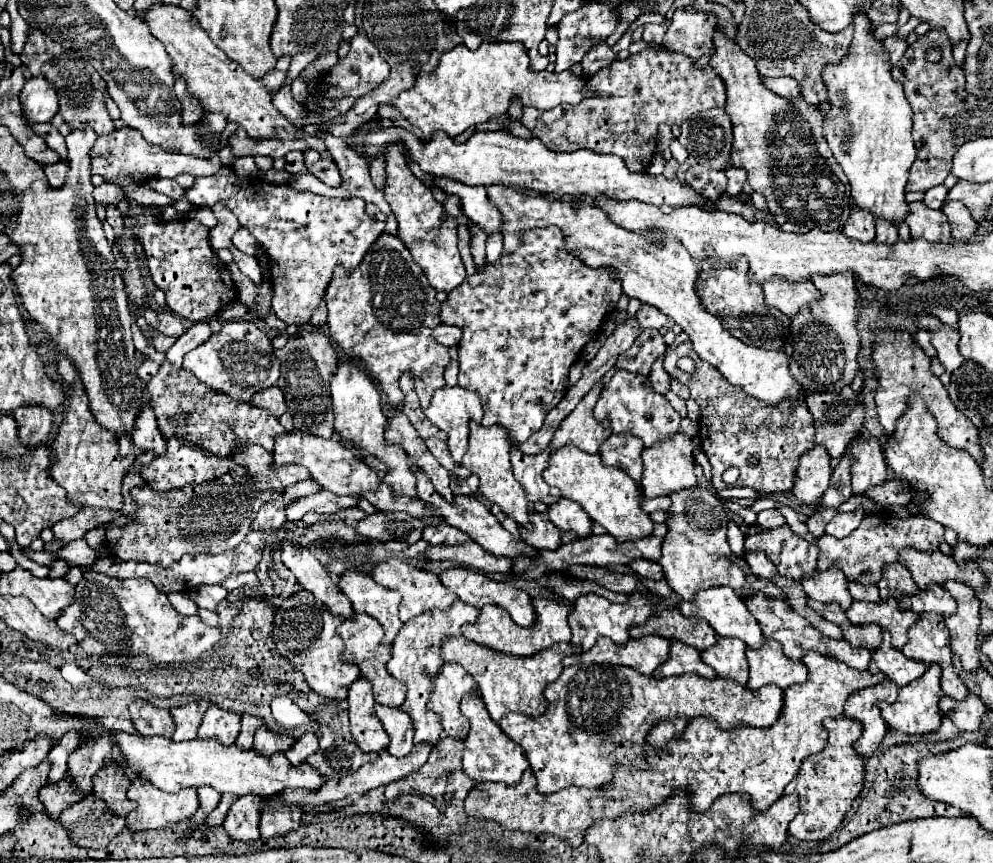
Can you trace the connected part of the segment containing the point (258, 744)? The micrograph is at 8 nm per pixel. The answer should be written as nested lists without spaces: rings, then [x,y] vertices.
[[[261,725],[255,733],[255,745],[253,747],[259,753],[269,755],[269,753],[277,753],[277,751],[287,751],[293,743],[295,743],[295,739],[291,735],[277,735],[267,725]]]

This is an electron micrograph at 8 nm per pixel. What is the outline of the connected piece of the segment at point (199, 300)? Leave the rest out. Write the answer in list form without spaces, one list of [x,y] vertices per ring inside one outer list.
[[[195,219],[155,221],[137,229],[137,237],[143,245],[151,277],[155,285],[165,293],[167,307],[193,323],[213,317],[219,309],[235,301],[235,285],[225,263],[215,257],[209,245],[209,229]]]

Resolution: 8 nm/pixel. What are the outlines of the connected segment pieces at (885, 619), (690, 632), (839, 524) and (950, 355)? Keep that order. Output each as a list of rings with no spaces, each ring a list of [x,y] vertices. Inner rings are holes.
[[[893,597],[879,603],[853,601],[851,607],[845,611],[845,615],[855,625],[877,623],[879,627],[889,629],[895,649],[901,649],[907,643],[907,629],[917,619],[917,613],[911,613],[911,609],[899,609]]]
[[[665,609],[659,615],[651,615],[647,623],[631,627],[629,635],[661,635],[665,639],[679,639],[699,651],[715,643],[715,631],[711,625],[707,625],[707,621],[697,617],[683,617],[679,609]]]
[[[857,507],[857,509],[851,511],[851,513],[835,513],[835,517],[827,523],[825,533],[827,533],[827,535],[833,535],[833,537],[837,537],[837,539],[843,539],[843,537],[847,537],[853,529],[859,527],[859,523],[861,523],[863,517],[865,517],[863,507]]]
[[[943,323],[937,331],[929,331],[929,333],[931,333],[931,345],[939,353],[939,361],[945,365],[947,373],[953,373],[963,363],[963,357],[957,351],[959,331],[955,331],[953,327]]]

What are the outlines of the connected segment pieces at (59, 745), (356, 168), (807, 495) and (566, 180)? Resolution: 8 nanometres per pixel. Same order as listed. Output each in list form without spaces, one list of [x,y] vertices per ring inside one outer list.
[[[69,731],[65,733],[59,741],[55,741],[53,749],[49,751],[51,755],[51,773],[49,773],[49,783],[59,781],[63,773],[67,771],[67,757],[81,745],[81,733]]]
[[[321,131],[321,139],[323,139],[325,147],[329,149],[329,153],[333,155],[333,159],[339,167],[339,173],[343,177],[343,185],[337,189],[327,189],[325,195],[329,195],[329,197],[361,197],[369,203],[375,203],[387,215],[385,231],[397,235],[395,215],[391,213],[391,207],[387,205],[383,193],[371,181],[367,159],[363,159],[353,149],[349,149],[349,145],[343,139],[337,139],[325,131]]]
[[[815,445],[799,457],[799,467],[795,471],[793,495],[803,503],[815,503],[829,487],[831,477],[831,457],[823,445]]]
[[[385,127],[379,131],[369,131],[365,135],[365,153],[375,159],[383,153],[383,149],[389,143],[403,141],[403,147],[407,153],[411,153],[411,159],[421,167],[423,173],[433,177],[453,177],[455,181],[463,181],[467,185],[507,185],[507,187],[519,187],[527,189],[539,195],[571,195],[571,197],[585,197],[595,201],[595,197],[603,195],[607,199],[617,201],[641,201],[655,207],[669,205],[669,207],[687,207],[697,205],[709,211],[727,211],[741,215],[747,221],[755,221],[755,209],[745,203],[745,197],[733,197],[729,193],[723,193],[717,201],[709,203],[703,195],[693,191],[689,185],[681,185],[679,179],[665,179],[663,175],[647,175],[643,173],[631,173],[621,157],[615,155],[599,155],[591,151],[573,151],[573,153],[557,153],[549,151],[539,139],[521,139],[511,135],[509,131],[477,131],[471,135],[471,139],[463,145],[457,145],[451,137],[445,133],[435,133],[435,137],[427,143],[421,143],[413,133],[405,131],[403,127]]]

